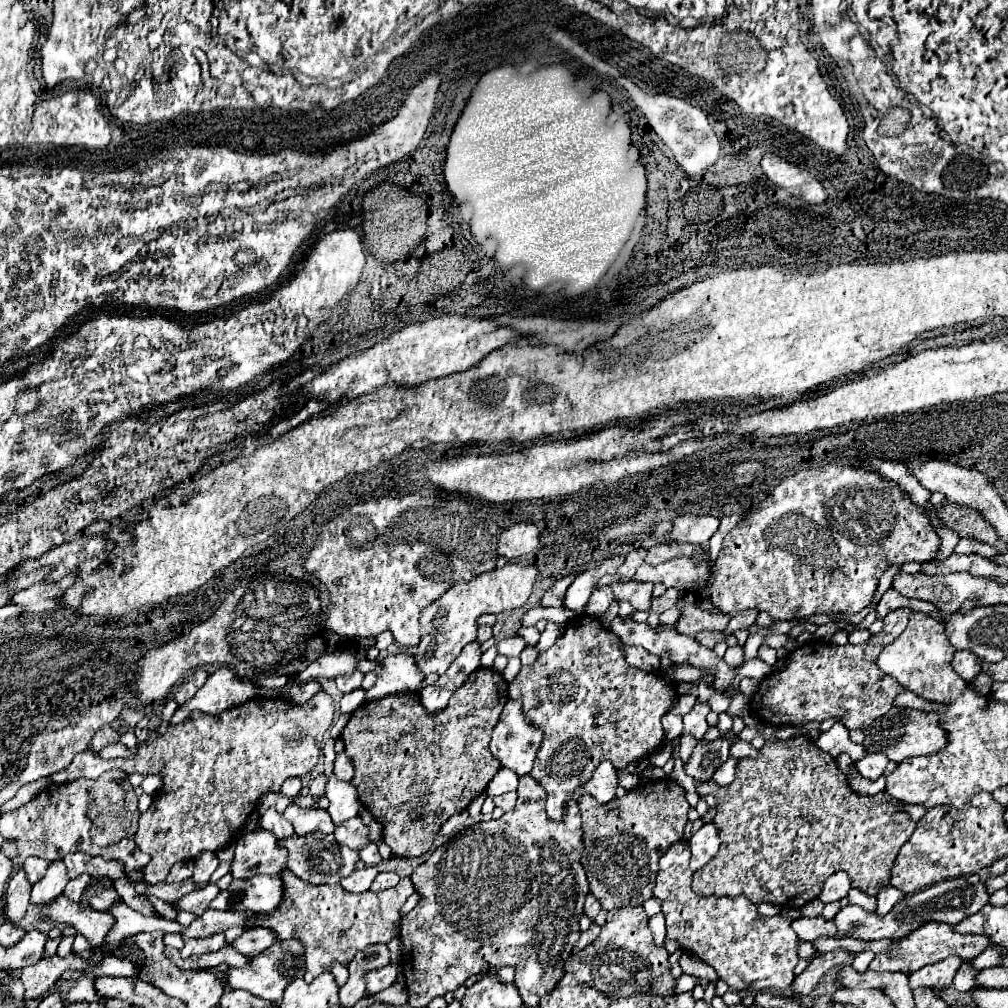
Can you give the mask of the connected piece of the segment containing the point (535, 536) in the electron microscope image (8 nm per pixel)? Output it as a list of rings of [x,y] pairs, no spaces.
[[[513,524],[499,536],[497,552],[509,562],[521,562],[539,546],[539,530],[533,524]]]

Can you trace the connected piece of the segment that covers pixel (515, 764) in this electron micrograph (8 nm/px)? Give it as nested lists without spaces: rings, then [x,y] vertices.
[[[509,700],[497,726],[493,728],[489,750],[495,754],[501,766],[525,776],[531,772],[541,738],[541,730],[523,718],[521,704]]]

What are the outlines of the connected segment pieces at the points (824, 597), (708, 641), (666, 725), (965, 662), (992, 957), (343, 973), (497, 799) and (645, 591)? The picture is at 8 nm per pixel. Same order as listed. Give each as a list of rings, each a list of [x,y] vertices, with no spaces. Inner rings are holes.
[[[825,466],[825,468],[813,468],[805,472],[797,472],[789,478],[785,478],[779,486],[773,488],[773,492],[759,502],[753,510],[745,514],[745,518],[725,536],[723,548],[715,562],[714,572],[718,575],[714,577],[714,583],[710,587],[710,599],[713,605],[722,613],[735,616],[738,612],[743,612],[747,608],[757,608],[765,610],[771,614],[773,620],[789,620],[789,618],[801,618],[801,616],[811,616],[811,614],[843,614],[843,616],[853,616],[861,612],[865,606],[871,604],[877,582],[887,572],[891,566],[905,564],[905,562],[927,562],[937,556],[939,550],[939,540],[931,540],[931,526],[925,522],[925,512],[917,504],[909,500],[909,496],[897,486],[897,482],[883,478],[879,472],[865,472],[857,470],[851,466]]]
[[[697,632],[695,634],[695,640],[707,648],[715,648],[715,644],[727,642],[727,638],[729,638],[729,634],[725,634],[725,632]]]
[[[665,714],[663,718],[663,730],[667,734],[667,740],[673,740],[673,738],[679,738],[681,736],[681,730],[683,730],[683,722],[681,722],[681,716],[677,714]]]
[[[959,650],[951,662],[953,670],[967,682],[971,684],[975,680],[975,676],[979,674],[979,664],[977,664],[977,656],[971,654],[969,650]]]
[[[991,946],[987,950],[981,952],[981,956],[975,958],[975,962],[971,962],[971,966],[975,966],[977,970],[983,970],[983,968],[991,968],[995,964],[999,964],[999,958],[1001,958],[1001,952],[1003,948],[1001,946]]]
[[[333,962],[333,966],[329,968],[329,972],[335,976],[335,982],[337,986],[343,986],[347,982],[347,966],[345,964],[339,964],[339,962]]]
[[[507,792],[507,794],[503,794],[503,796],[493,796],[495,806],[499,806],[499,808],[501,808],[501,810],[505,810],[505,812],[513,810],[515,800],[517,800],[517,794],[515,794],[515,792]]]
[[[629,582],[629,584],[611,584],[615,600],[627,600],[635,610],[649,610],[651,602],[651,582]]]

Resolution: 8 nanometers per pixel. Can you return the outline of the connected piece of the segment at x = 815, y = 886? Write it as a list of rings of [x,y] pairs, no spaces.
[[[761,722],[761,733],[765,739],[765,744],[761,748],[761,754],[771,754],[771,760],[763,760],[763,758],[741,758],[741,762],[737,764],[737,774],[735,774],[735,780],[726,787],[717,786],[713,780],[709,782],[696,782],[697,793],[700,797],[707,794],[715,796],[717,800],[717,816],[715,816],[715,824],[719,826],[719,832],[721,832],[721,848],[717,852],[717,856],[707,864],[703,866],[699,872],[693,874],[693,892],[701,894],[701,896],[719,896],[719,894],[725,894],[725,896],[747,896],[751,902],[759,904],[759,902],[769,902],[769,904],[777,904],[777,906],[783,906],[783,908],[801,908],[803,904],[807,904],[809,900],[817,898],[821,888],[823,888],[823,882],[827,876],[831,876],[833,872],[847,872],[849,878],[851,878],[851,886],[853,888],[859,888],[871,896],[877,896],[879,888],[889,884],[889,876],[891,876],[891,866],[899,854],[899,848],[911,838],[913,830],[915,830],[915,822],[905,814],[901,812],[897,806],[895,806],[895,800],[891,796],[887,796],[885,792],[879,792],[875,796],[859,796],[855,794],[851,788],[849,788],[849,780],[847,776],[841,772],[841,768],[837,766],[837,760],[829,754],[829,752],[823,752],[819,750],[807,736],[795,736],[791,740],[775,740],[775,727],[771,724],[765,724]]]

